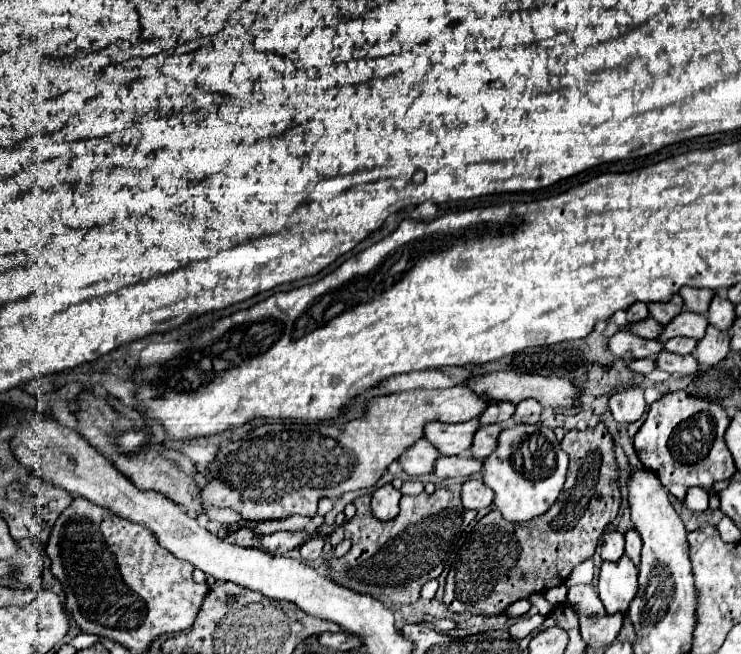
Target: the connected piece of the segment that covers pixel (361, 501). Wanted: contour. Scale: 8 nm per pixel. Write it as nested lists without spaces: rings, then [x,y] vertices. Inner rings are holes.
[[[436,489],[432,495],[420,493],[418,497],[402,497],[402,507],[400,507],[398,517],[390,521],[380,521],[370,513],[370,495],[362,495],[354,499],[354,505],[356,505],[356,515],[344,525],[344,529],[352,533],[352,549],[344,557],[340,559],[330,557],[330,559],[324,559],[324,563],[328,565],[330,579],[334,583],[346,589],[352,589],[356,593],[370,595],[382,601],[384,605],[402,605],[402,603],[410,605],[418,601],[420,587],[428,579],[440,577],[446,557],[448,557],[448,549],[458,539],[458,535],[464,531],[464,527],[476,517],[476,511],[462,509],[460,497],[456,497],[448,489]]]

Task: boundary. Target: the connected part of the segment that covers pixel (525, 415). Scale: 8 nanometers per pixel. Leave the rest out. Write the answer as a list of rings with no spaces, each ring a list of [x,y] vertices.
[[[536,399],[520,401],[516,405],[516,411],[514,411],[512,419],[514,419],[514,423],[538,423],[540,421],[540,411],[542,411],[542,405]]]

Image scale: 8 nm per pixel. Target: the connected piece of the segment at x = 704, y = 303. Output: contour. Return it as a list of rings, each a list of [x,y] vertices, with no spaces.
[[[684,287],[680,289],[680,297],[684,299],[684,309],[692,313],[704,315],[708,311],[708,303],[714,297],[712,289],[694,289],[694,287]]]

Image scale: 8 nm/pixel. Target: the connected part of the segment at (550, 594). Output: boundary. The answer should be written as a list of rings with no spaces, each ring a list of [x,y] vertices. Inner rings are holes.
[[[558,585],[558,587],[552,587],[552,589],[546,589],[544,591],[544,597],[552,603],[552,605],[560,605],[560,603],[566,603],[566,585]]]

